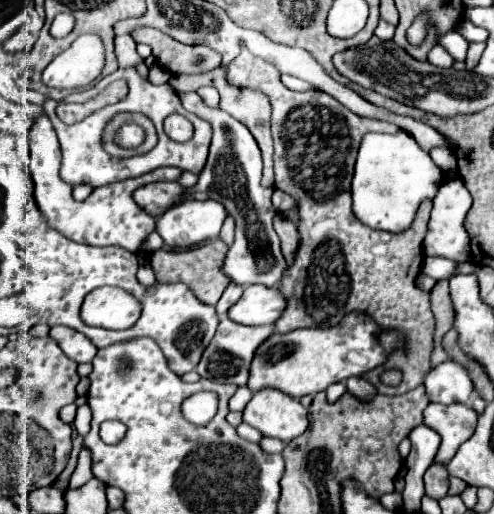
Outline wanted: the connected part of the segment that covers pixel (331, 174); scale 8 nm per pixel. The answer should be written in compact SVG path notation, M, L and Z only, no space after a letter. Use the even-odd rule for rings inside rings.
M240 59L232 61L226 69L228 81L238 87L262 91L270 99L276 189L292 195L298 205L298 229L282 215L274 217L274 229L282 241L286 263L290 265L294 261L284 271L278 287L278 291L286 299L286 309L274 323L278 333L288 333L298 327L334 327L334 323L340 323L340 317L344 313L354 309L366 311L378 321L380 327L400 329L408 337L408 355L398 351L386 363L388 369L402 371L402 381L396 387L384 385L380 381L380 375L384 371L382 367L362 377L374 383L378 387L378 393L382 395L402 395L416 389L418 385L422 385L424 375L430 371L430 355L434 349L434 315L430 311L430 291L422 291L414 283L424 259L422 241L426 235L432 201L425 200L418 207L416 219L406 231L386 233L370 229L368 225L358 221L352 211L350 199L352 169L362 137L372 131L396 133L396 127L392 129L392 125L388 123L358 117L326 93L290 91L280 83L278 71L262 59L244 59L244 63L248 65L236 63L240 63ZM276 113L292 113L292 117L280 117ZM320 167L326 169L322 181L316 179Z

